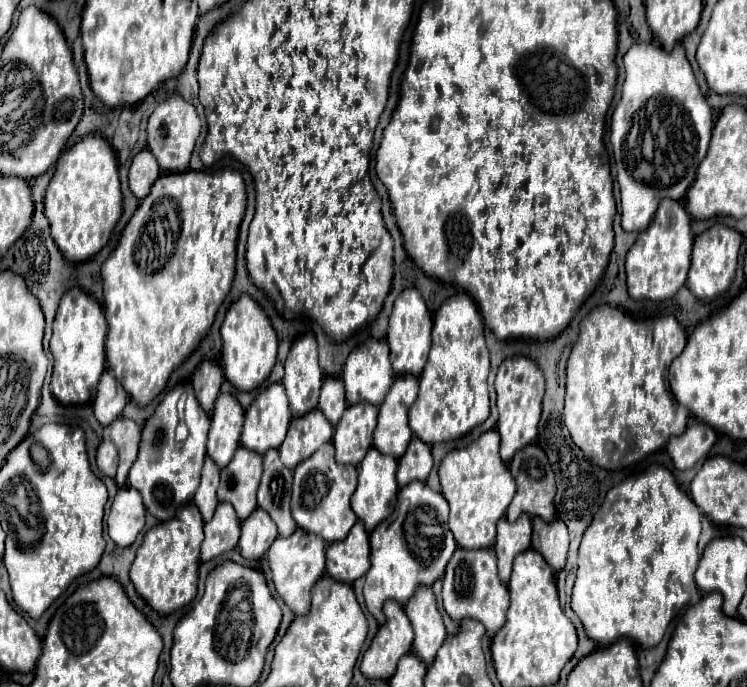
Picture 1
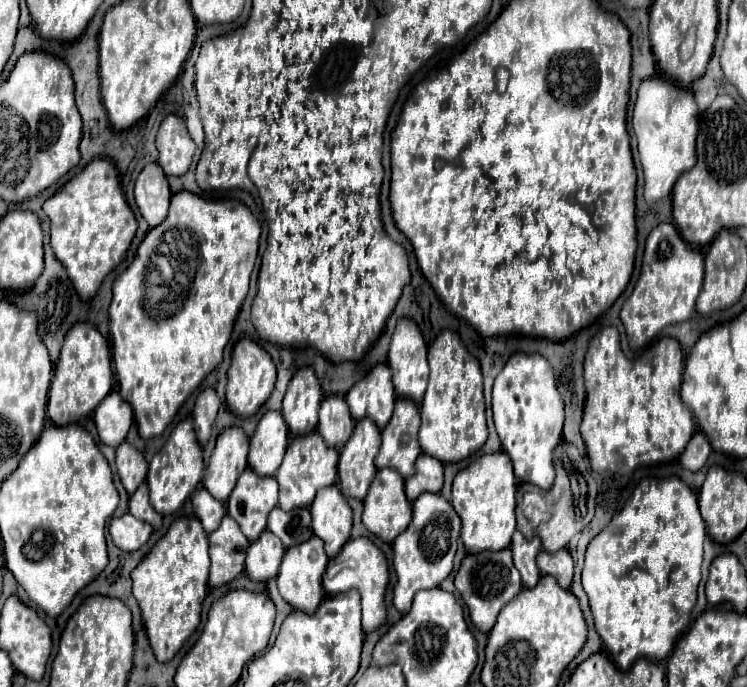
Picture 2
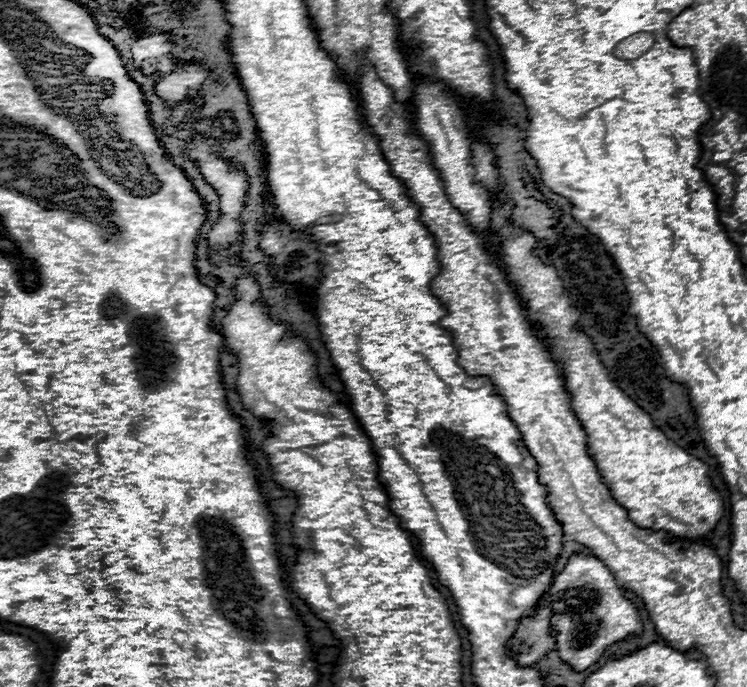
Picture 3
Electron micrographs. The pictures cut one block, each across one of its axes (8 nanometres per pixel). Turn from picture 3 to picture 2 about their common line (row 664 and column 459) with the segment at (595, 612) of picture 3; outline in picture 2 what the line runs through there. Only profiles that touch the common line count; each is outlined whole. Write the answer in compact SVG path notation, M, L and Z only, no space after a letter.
M498 550L498 552L480 552L480 554L468 554L462 560L462 566L456 574L454 580L458 592L462 594L468 610L470 610L470 618L474 622L474 626L482 632L490 632L498 612L520 592L522 588L522 580L520 580L520 572L516 570L514 562L512 562L512 550Z

